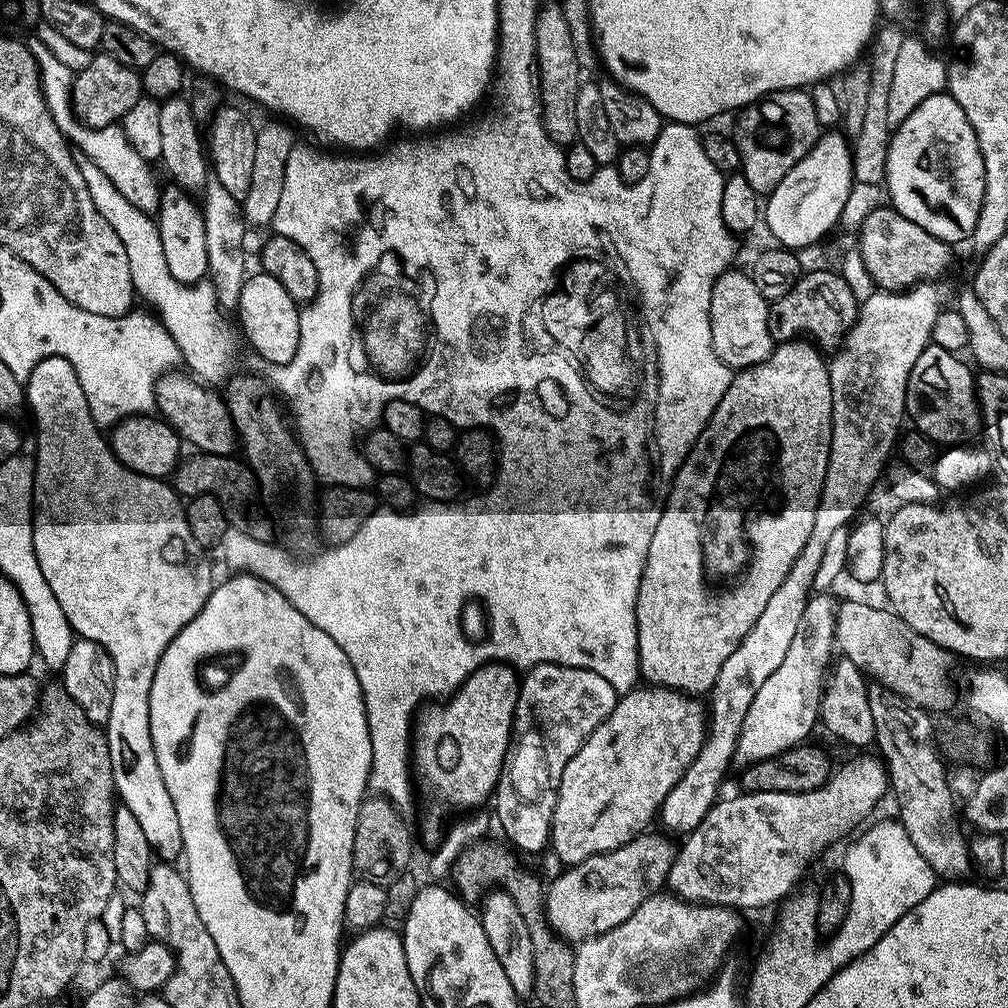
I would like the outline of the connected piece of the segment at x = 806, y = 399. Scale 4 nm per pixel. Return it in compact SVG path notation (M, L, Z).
M797 338L779 343L766 360L749 368L739 369L733 375L732 385L726 390L722 402L718 402L714 414L709 418L708 427L696 439L695 446L676 471L672 487L668 490L668 498L664 501L662 518L658 518L658 530L654 530L654 539L650 542L650 554L646 558L639 596L636 599L640 675L649 685L672 688L675 692L697 698L703 697L703 692L704 695L711 693L722 664L730 658L730 654L734 654L742 638L750 634L754 622L758 622L762 610L766 610L766 602L770 602L774 590L782 586L786 574L790 574L794 562L802 554L806 540L810 538L816 525L816 511L823 494L828 459L831 457L832 387L828 365L829 361L821 349L807 339Z

